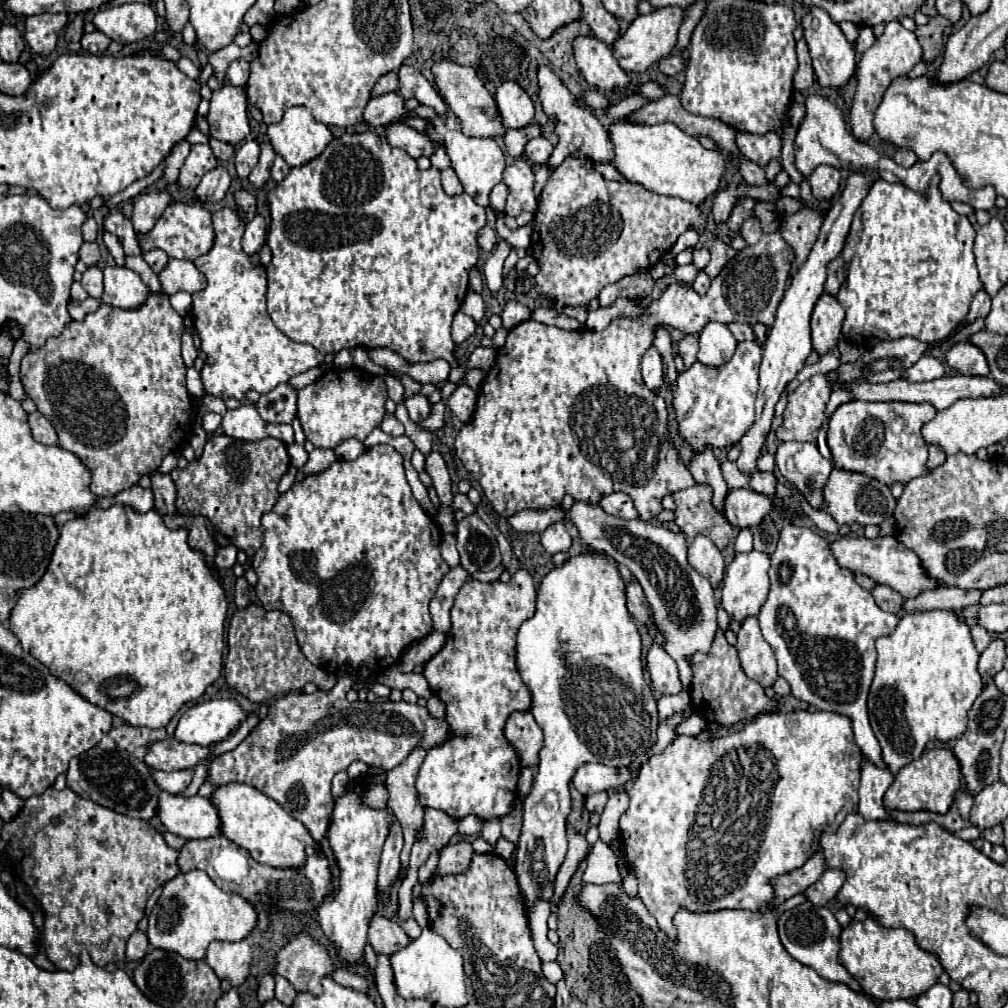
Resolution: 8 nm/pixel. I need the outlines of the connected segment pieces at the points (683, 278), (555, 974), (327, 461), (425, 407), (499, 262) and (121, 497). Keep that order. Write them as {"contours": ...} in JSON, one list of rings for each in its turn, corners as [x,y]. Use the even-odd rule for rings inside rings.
{"contours":[[[[690,263],[690,265],[684,265],[684,267],[676,267],[674,277],[676,277],[680,283],[688,283],[688,285],[692,285],[692,281],[696,279],[696,273],[698,273],[698,269]]],[[[556,961],[544,963],[544,965],[542,965],[542,971],[544,971],[544,977],[546,977],[550,983],[554,983],[554,985],[562,979],[562,969],[560,969],[560,965],[558,965]]],[[[314,449],[314,451],[310,453],[308,463],[306,463],[304,467],[298,469],[298,473],[296,473],[296,481],[302,483],[306,477],[310,477],[310,475],[318,475],[318,473],[330,469],[330,465],[332,465],[334,461],[336,461],[336,455],[334,455],[332,449]]],[[[414,395],[414,397],[406,399],[406,407],[408,407],[410,419],[412,419],[414,423],[422,421],[422,419],[428,417],[428,413],[430,413],[430,403],[428,403],[428,399],[422,397],[422,395]]],[[[496,247],[492,251],[492,255],[488,257],[488,261],[484,263],[484,269],[482,269],[484,283],[488,285],[488,289],[492,293],[496,293],[502,286],[504,261],[506,261],[508,253],[510,251],[506,247]]],[[[134,485],[134,487],[130,487],[130,489],[120,491],[118,495],[110,497],[110,499],[106,499],[106,497],[96,499],[96,507],[102,507],[102,509],[106,509],[106,507],[110,507],[110,505],[116,505],[116,503],[120,503],[120,505],[130,505],[130,507],[134,507],[136,511],[146,513],[146,511],[154,509],[154,495],[152,495],[152,489],[142,489],[140,485]]]]}

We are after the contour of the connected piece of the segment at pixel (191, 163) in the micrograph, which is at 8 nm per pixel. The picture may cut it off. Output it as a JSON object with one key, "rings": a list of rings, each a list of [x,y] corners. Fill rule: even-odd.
{"rings":[[[196,143],[190,149],[190,155],[182,167],[188,167],[188,175],[202,175],[200,171],[208,171],[216,167],[216,157],[208,143]]]}

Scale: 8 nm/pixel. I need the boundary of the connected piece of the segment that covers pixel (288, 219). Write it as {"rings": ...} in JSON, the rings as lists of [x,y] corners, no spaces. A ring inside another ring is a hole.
{"rings":[[[372,131],[364,133],[344,133],[342,137],[332,139],[332,143],[324,149],[320,157],[314,161],[294,167],[282,183],[276,183],[274,189],[266,193],[268,209],[270,209],[270,231],[268,231],[268,247],[272,251],[272,261],[266,267],[268,273],[268,313],[274,325],[292,341],[310,343],[320,353],[338,353],[342,349],[376,349],[386,347],[402,355],[410,363],[426,363],[434,359],[446,359],[452,363],[454,343],[450,337],[450,323],[454,313],[460,309],[466,289],[468,289],[468,273],[478,259],[478,231],[486,225],[484,207],[476,205],[474,199],[466,193],[448,197],[440,185],[440,171],[430,167],[428,171],[418,171],[416,159],[412,159],[406,151],[392,147],[386,137],[380,137]]]}

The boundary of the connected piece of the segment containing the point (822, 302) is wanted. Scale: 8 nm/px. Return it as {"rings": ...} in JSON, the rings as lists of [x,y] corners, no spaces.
{"rings":[[[824,293],[812,313],[812,345],[816,353],[826,355],[838,347],[842,337],[842,321],[844,309],[832,295]]]}

